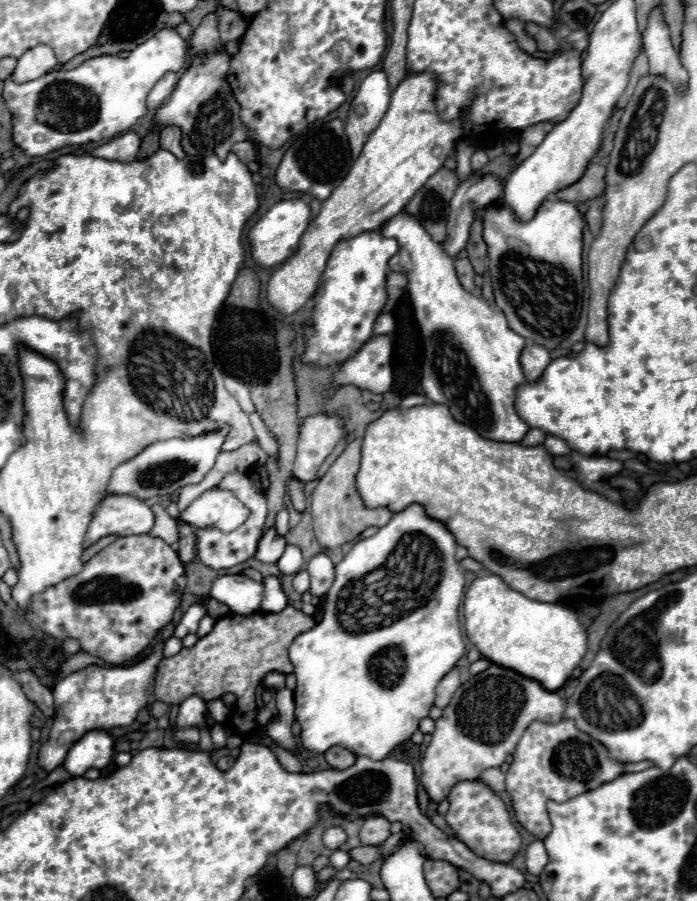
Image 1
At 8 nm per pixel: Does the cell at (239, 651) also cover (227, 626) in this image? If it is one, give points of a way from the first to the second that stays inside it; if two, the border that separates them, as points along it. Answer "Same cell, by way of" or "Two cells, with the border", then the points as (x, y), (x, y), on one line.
Same cell, by way of (232, 652)

